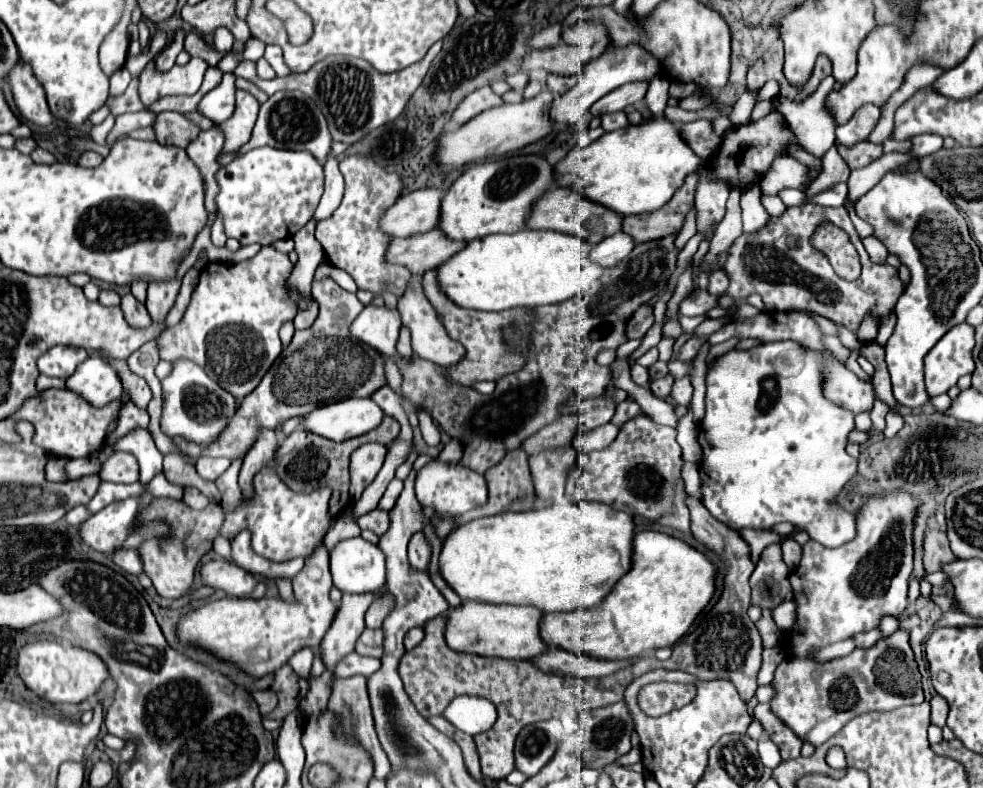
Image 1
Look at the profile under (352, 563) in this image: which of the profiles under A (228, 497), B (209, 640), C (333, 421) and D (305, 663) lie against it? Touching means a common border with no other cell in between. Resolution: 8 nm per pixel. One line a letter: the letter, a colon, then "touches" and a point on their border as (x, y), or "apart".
A: apart
B: touches (329, 569)
C: apart
D: apart

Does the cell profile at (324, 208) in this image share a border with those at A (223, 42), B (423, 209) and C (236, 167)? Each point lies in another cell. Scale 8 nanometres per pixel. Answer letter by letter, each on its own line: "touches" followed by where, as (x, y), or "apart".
A: apart
B: apart
C: touches (323, 188)

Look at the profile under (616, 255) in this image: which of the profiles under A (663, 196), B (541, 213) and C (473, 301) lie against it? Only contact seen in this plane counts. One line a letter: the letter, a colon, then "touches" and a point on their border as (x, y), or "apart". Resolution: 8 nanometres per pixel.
A: apart
B: touches (607, 238)
C: touches (594, 260)

